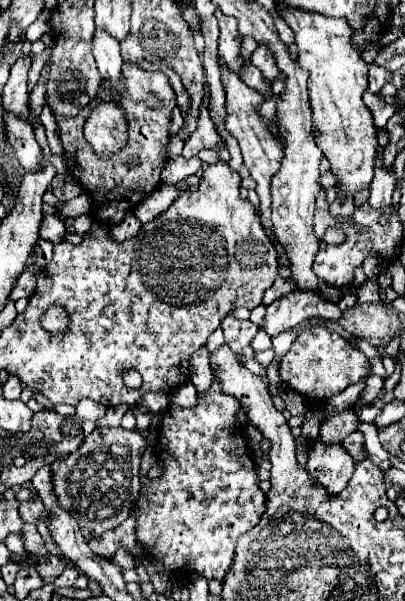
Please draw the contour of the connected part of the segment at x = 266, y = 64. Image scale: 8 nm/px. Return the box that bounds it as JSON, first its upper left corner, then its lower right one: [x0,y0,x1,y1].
[250,43,278,81]

